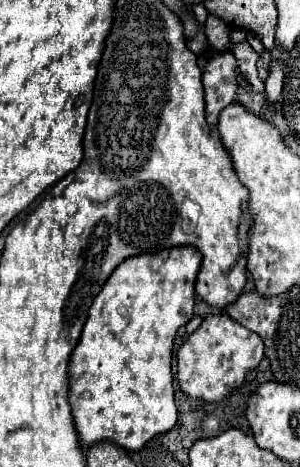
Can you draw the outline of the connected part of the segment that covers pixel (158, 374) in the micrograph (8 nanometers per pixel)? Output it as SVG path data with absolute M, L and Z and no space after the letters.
M172 247L172 249L163 249L158 251L164 258L164 262L158 269L158 271L152 271L151 253L143 253L138 257L130 257L128 261L122 261L118 265L118 269L114 269L114 273L108 277L108 281L104 283L102 291L98 293L98 297L94 299L90 311L88 311L88 319L86 319L86 325L82 329L82 335L80 335L80 341L78 345L74 347L72 351L72 357L70 357L70 363L68 363L68 403L72 407L72 417L74 417L74 423L76 423L76 435L78 435L78 441L82 447L90 447L98 441L112 441L120 447L124 447L126 451L140 451L152 437L160 435L160 433L166 433L170 431L174 425L176 425L176 405L174 405L174 387L172 387L172 347L174 347L174 335L176 331L186 325L192 315L194 315L194 281L196 281L196 273L200 269L200 253L194 251L192 247Z

